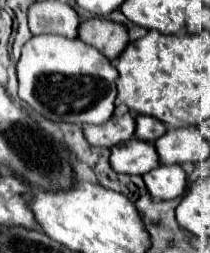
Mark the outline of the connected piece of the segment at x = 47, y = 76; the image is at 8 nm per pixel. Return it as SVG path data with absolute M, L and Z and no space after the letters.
M40 34L32 36L18 60L18 96L38 114L54 122L104 124L114 112L118 72L110 60L84 42Z

